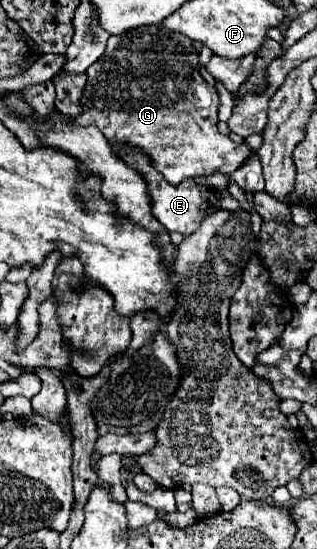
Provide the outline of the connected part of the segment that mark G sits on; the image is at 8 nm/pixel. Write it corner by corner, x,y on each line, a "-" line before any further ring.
142,25
142,29
132,29
130,33
122,33
122,37
110,37
106,53
86,71
86,75
88,83
82,93
84,111
78,117
68,119
82,127
96,125
108,141
128,143
146,151
152,165
168,183
178,185
184,179
212,173
232,175
252,155
252,149
246,143
238,145
218,131
218,93
200,75
198,51
182,33
174,33
164,25

